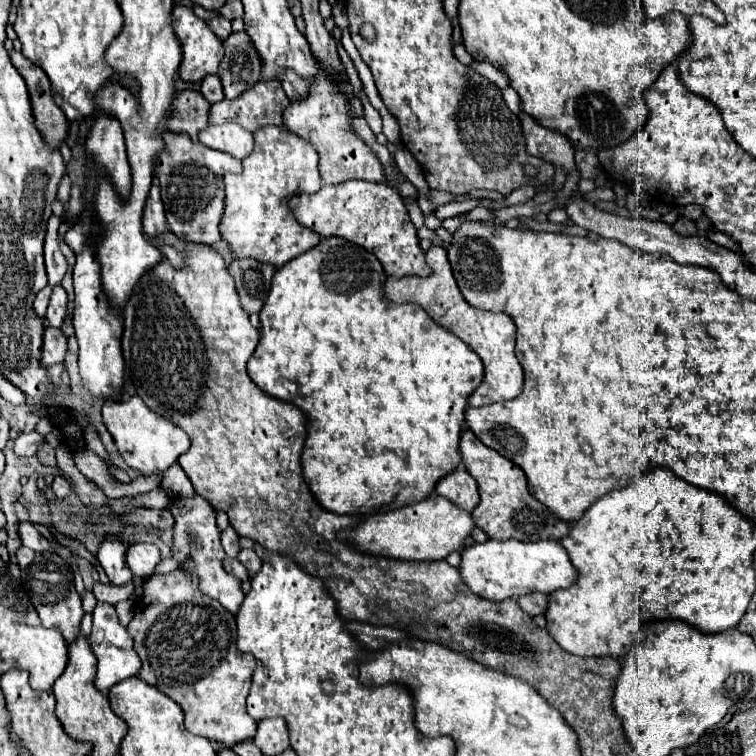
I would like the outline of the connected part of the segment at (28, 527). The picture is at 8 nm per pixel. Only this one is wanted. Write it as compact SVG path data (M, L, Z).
M19 522L19 536L23 546L43 552L43 550L51 550L51 544L47 542L47 538L37 530L37 526L33 522Z

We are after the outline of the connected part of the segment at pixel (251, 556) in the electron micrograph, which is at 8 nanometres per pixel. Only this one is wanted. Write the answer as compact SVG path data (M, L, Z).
M245 548L245 550L241 550L239 552L239 556L237 556L245 566L247 566L247 570L249 570L249 576L253 576L253 574L257 574L259 572L259 568L261 568L261 558L255 554L255 550L251 550L251 548Z

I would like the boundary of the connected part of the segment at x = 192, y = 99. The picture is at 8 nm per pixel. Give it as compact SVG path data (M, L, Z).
M179 92L167 128L175 134L189 134L191 140L197 140L197 132L203 130L203 126L209 126L209 108L211 104L201 92Z

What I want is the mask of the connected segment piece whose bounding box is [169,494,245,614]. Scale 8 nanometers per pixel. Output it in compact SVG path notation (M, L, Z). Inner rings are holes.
M171 496L171 506L169 510L175 514L175 540L173 540L173 554L177 556L177 560L181 562L181 566L185 570L189 570L191 574L199 576L199 590L203 590L203 594L207 594L213 600L219 600L223 608L227 608L231 614L239 612L239 606L243 604L243 590L241 590L241 582L227 574L221 566L223 562L223 546L221 546L221 538L219 538L219 528L215 524L215 510L211 508L211 504L201 498L201 496L193 496L193 498L181 498L181 496Z

